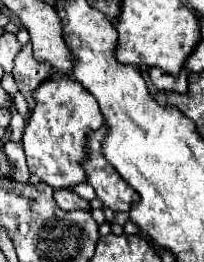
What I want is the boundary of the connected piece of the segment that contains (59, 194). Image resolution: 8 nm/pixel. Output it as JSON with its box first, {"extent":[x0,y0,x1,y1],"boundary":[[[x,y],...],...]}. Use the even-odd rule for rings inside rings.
{"extent":[53,188,89,212],"boundary":[[[69,188],[67,190],[55,190],[53,196],[55,196],[57,206],[67,210],[67,212],[71,212],[71,210],[89,210],[89,204],[83,198],[79,198],[77,194],[73,194]]]}

